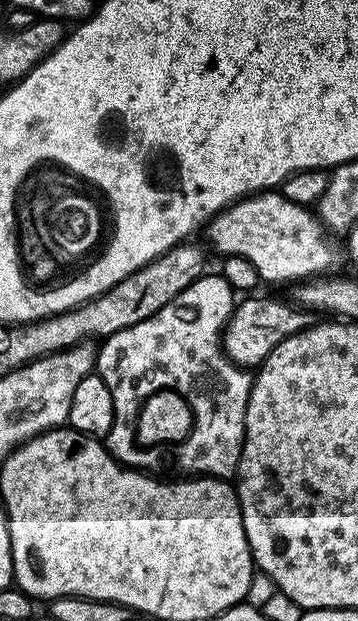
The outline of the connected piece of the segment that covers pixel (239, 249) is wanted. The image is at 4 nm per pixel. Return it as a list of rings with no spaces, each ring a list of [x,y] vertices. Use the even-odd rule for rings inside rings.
[[[265,191],[251,197],[242,197],[239,201],[216,214],[206,226],[207,244],[220,252],[220,255],[250,259],[258,271],[261,282],[269,281],[272,285],[284,285],[304,280],[305,277],[319,277],[327,274],[336,261],[336,249],[332,246],[333,238],[329,236],[319,220],[305,206],[290,203],[278,191]]]

